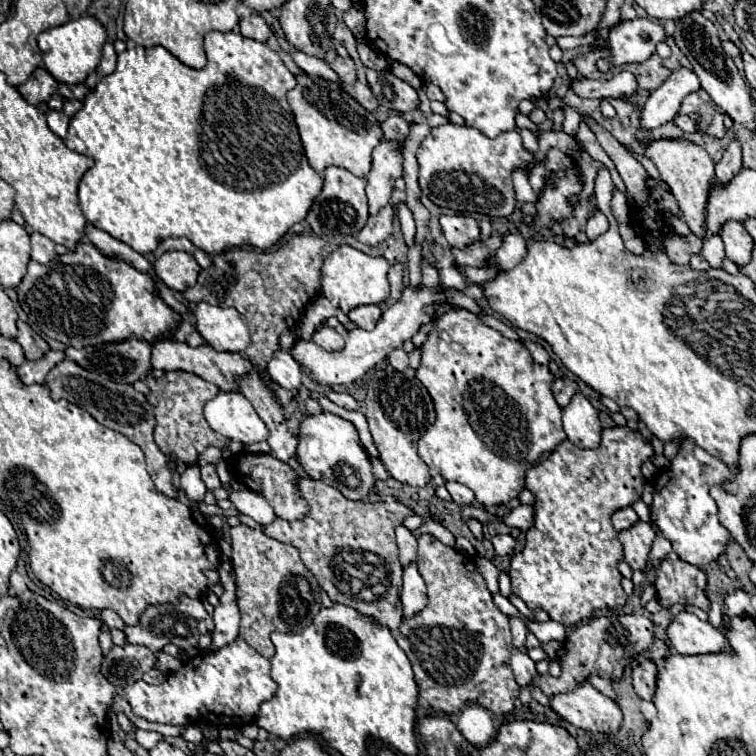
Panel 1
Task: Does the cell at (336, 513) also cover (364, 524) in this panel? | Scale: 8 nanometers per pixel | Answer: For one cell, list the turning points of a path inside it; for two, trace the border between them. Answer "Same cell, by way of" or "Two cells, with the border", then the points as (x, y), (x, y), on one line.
Same cell, by way of (351, 515)

